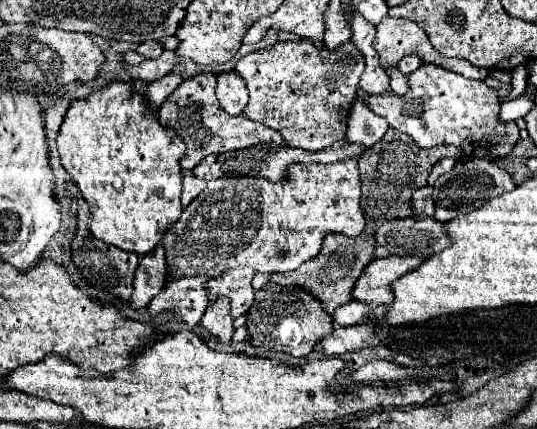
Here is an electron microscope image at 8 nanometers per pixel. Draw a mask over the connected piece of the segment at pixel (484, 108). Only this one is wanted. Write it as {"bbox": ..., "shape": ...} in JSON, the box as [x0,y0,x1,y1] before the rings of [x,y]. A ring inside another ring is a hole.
{"bbox":[366,61,520,161],"shape":[[[422,61],[420,69],[408,75],[408,87],[410,89],[404,95],[396,95],[392,89],[380,95],[366,93],[366,105],[392,127],[412,135],[416,145],[456,145],[464,151],[464,157],[496,161],[512,151],[514,143],[520,139],[516,123],[504,125],[496,117],[500,109],[498,91],[484,81],[458,77],[458,73]]]}

